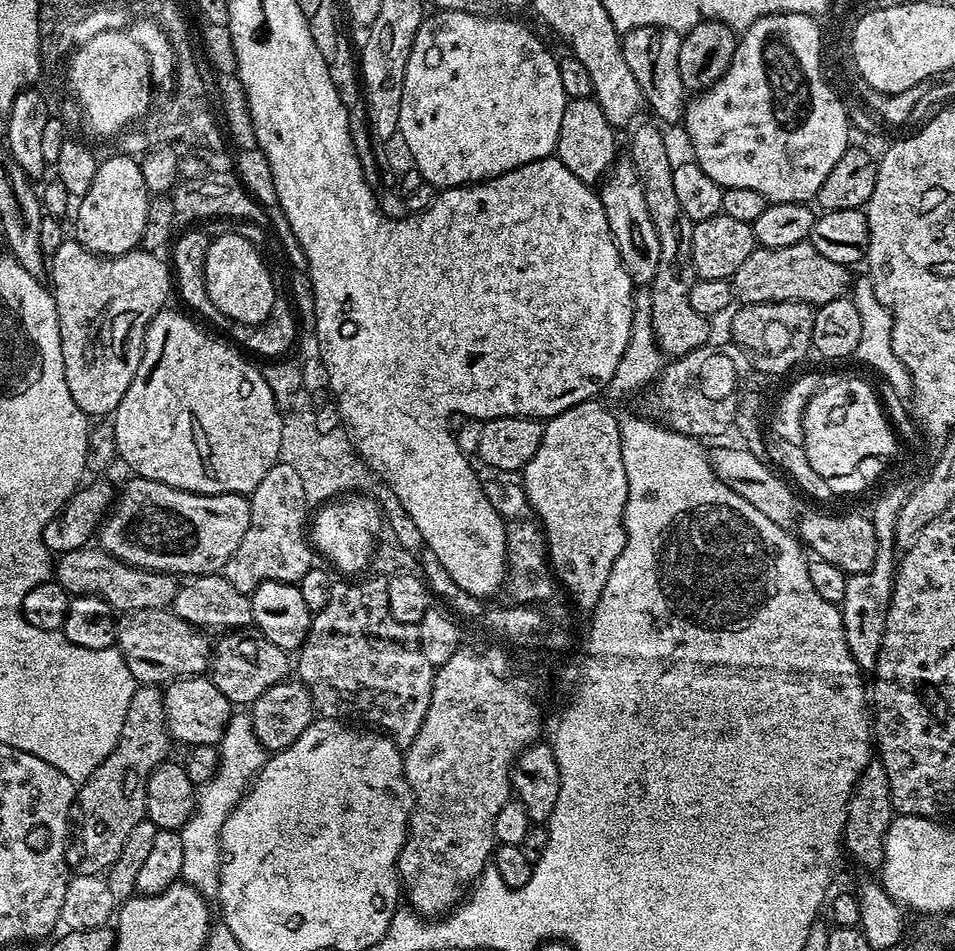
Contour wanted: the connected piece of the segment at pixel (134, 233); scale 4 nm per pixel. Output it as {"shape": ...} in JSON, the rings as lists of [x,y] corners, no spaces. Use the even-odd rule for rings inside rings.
{"shape":[[[112,156],[108,159],[101,159],[100,165],[98,166],[98,174],[94,174],[94,183],[91,184],[90,190],[86,190],[86,194],[79,197],[77,206],[74,208],[74,216],[76,212],[76,232],[74,232],[74,239],[77,240],[80,245],[86,250],[90,250],[94,254],[99,256],[121,256],[127,252],[133,251],[139,245],[140,239],[142,238],[142,229],[146,227],[146,210],[148,209],[148,201],[150,199],[150,193],[146,182],[142,178],[142,170],[140,169],[139,159],[133,158],[131,156]]]}

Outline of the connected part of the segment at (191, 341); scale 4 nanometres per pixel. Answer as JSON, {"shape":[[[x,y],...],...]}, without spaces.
{"shape":[[[161,310],[144,329],[144,353],[142,362],[138,362],[138,370],[130,382],[130,390],[122,398],[122,402],[116,407],[114,419],[111,421],[114,426],[114,434],[118,438],[119,459],[125,460],[133,468],[135,475],[142,480],[153,480],[162,482],[166,486],[174,486],[178,490],[187,492],[197,492],[198,494],[251,494],[266,478],[280,458],[280,447],[282,446],[282,408],[276,403],[274,394],[270,386],[266,386],[266,378],[259,367],[255,368],[252,364],[247,364],[238,353],[235,347],[229,346],[223,339],[215,340],[212,336],[207,336],[201,325],[195,319],[187,320],[183,316],[185,313],[168,312]]]}

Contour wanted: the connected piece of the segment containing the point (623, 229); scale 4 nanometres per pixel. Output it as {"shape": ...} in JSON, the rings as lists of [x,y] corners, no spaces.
{"shape":[[[620,158],[612,164],[599,185],[598,195],[606,210],[607,228],[612,232],[614,242],[618,246],[622,266],[626,266],[626,274],[630,274],[633,285],[651,285],[652,279],[658,274],[660,235],[658,230],[654,230],[650,210],[646,210],[646,198],[642,194],[642,182],[634,170],[631,159]]]}

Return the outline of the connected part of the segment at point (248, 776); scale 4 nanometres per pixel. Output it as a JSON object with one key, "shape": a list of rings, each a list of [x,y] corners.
{"shape":[[[248,714],[232,715],[218,747],[220,761],[216,764],[216,773],[197,787],[194,810],[178,829],[182,838],[183,883],[194,886],[194,890],[198,890],[198,894],[202,894],[209,902],[215,901],[220,894],[220,831],[266,759],[262,742],[258,742],[254,734],[252,717]]]}

